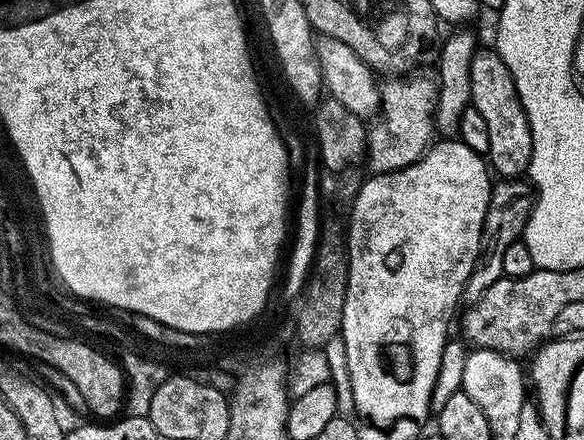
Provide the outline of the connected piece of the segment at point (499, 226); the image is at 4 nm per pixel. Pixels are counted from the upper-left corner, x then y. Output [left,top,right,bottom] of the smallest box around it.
[463,178,534,302]

